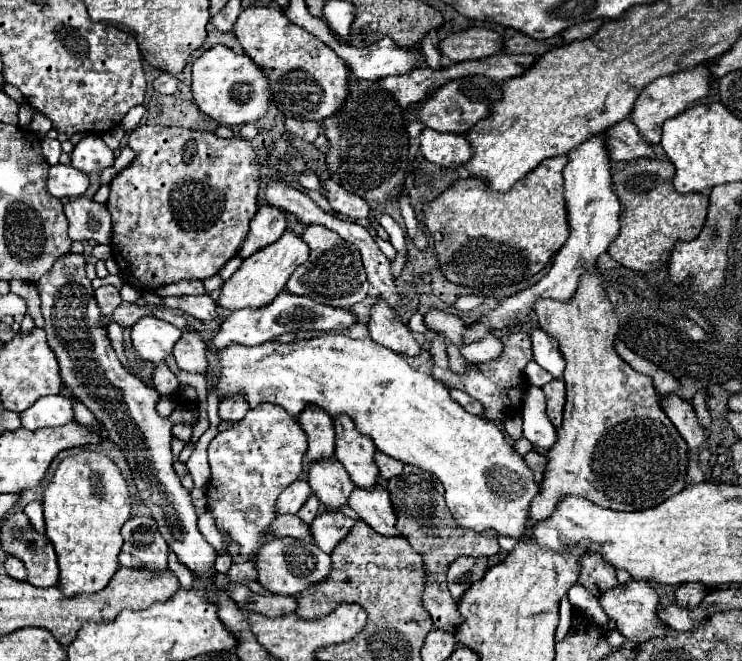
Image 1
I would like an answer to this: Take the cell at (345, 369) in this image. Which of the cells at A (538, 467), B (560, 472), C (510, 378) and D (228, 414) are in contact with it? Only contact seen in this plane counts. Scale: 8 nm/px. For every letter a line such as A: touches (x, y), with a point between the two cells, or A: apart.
A: touches (530, 469)
B: touches (529, 509)
C: touches (440, 381)
D: touches (238, 395)

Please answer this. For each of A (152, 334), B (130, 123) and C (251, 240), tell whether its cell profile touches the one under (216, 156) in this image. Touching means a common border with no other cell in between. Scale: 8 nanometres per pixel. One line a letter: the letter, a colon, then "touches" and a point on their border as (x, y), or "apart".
A: apart
B: touches (135, 127)
C: touches (248, 230)

